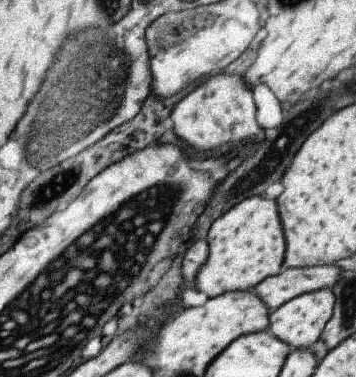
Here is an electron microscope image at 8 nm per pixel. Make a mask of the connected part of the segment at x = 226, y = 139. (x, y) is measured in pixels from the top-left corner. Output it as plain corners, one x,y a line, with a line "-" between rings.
215,73
206,77
192,91
182,97
170,110
172,131
200,151
210,151
210,147
236,145
246,139
262,139
262,129
256,125
254,102
242,76

